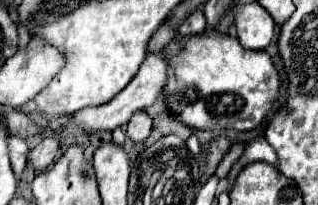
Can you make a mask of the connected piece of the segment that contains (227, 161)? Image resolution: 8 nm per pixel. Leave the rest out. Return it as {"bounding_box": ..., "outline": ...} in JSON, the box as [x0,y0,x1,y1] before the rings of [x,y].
{"bounding_box":[216,144,242,178],"outline":[[[240,144],[240,146],[234,146],[234,148],[230,150],[230,154],[228,154],[228,156],[222,160],[222,164],[218,166],[216,176],[218,176],[218,178],[222,178],[222,176],[224,176],[224,174],[230,170],[230,166],[232,166],[232,164],[238,160],[238,156],[240,156],[240,154],[242,154],[242,144]]]}

